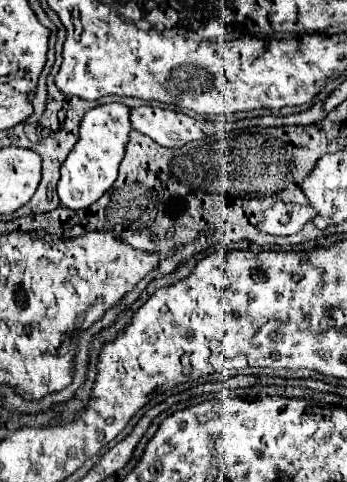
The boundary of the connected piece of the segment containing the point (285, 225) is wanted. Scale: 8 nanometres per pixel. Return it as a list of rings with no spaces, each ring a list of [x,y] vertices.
[[[275,202],[271,210],[265,210],[265,222],[255,224],[258,230],[265,234],[275,236],[289,236],[297,234],[307,222],[311,222],[315,216],[311,206],[299,206],[299,204],[287,204],[287,202]]]

